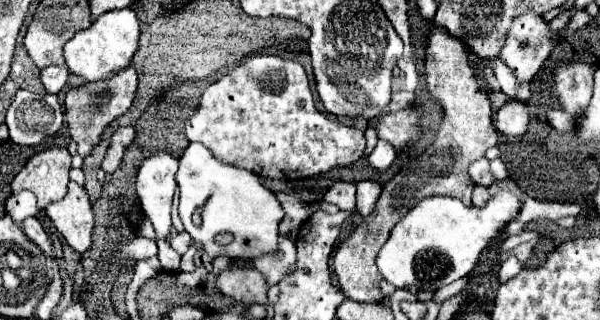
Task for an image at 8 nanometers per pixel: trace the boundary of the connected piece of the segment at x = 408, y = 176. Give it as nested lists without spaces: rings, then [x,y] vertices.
[[[432,25],[426,49],[426,81],[430,95],[444,107],[444,119],[436,133],[436,141],[416,159],[412,159],[394,179],[384,187],[374,211],[358,225],[358,229],[338,247],[334,255],[334,273],[344,295],[358,303],[380,303],[382,273],[374,259],[380,247],[390,237],[390,231],[420,199],[430,195],[448,195],[472,205],[474,183],[468,175],[470,163],[484,157],[484,153],[498,145],[498,129],[492,121],[492,105],[488,93],[478,85],[476,73],[470,65],[466,47],[458,39],[450,39],[446,31]]]

